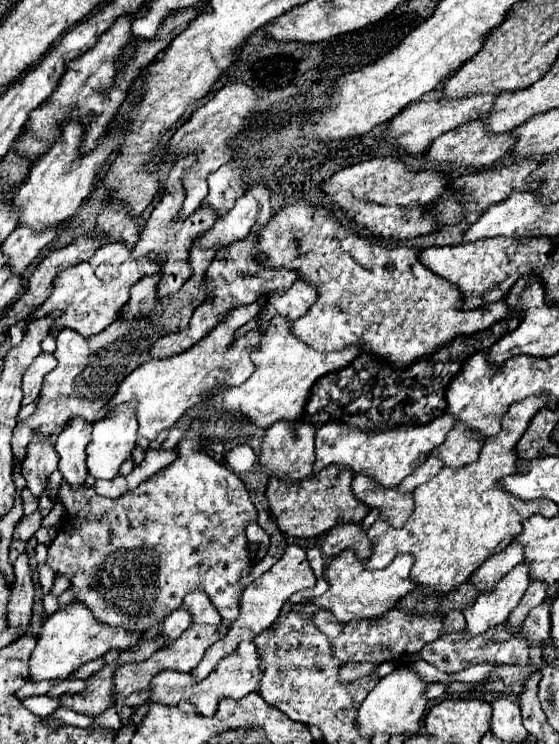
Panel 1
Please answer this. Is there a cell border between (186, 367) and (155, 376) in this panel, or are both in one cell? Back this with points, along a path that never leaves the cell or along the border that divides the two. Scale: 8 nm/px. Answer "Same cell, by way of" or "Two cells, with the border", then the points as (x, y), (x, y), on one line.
Same cell, by way of (171, 375)

